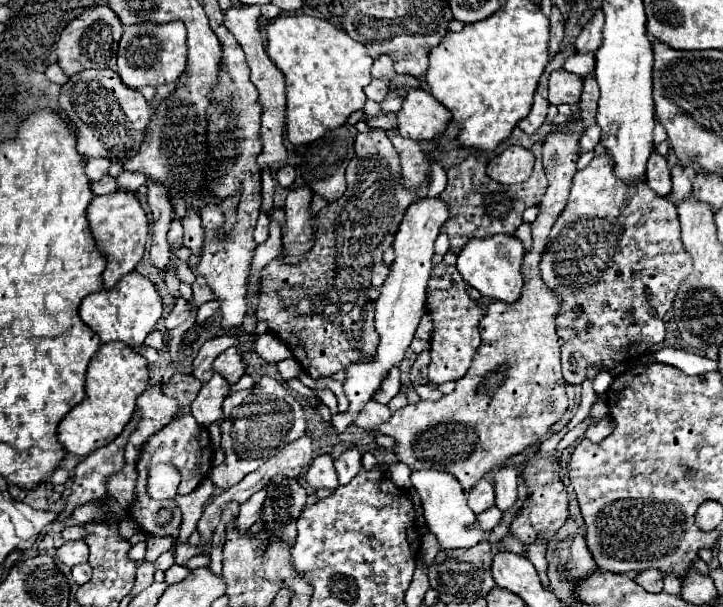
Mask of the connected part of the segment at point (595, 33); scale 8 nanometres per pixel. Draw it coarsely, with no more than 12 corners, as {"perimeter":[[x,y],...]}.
{"perimeter":[[597,10],[575,40],[577,54],[601,46],[603,12]]}

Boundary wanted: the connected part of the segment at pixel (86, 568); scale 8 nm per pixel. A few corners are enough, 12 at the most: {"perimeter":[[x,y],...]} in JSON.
{"perimeter":[[87,562],[73,566],[73,580],[85,584],[91,578],[91,566]]}

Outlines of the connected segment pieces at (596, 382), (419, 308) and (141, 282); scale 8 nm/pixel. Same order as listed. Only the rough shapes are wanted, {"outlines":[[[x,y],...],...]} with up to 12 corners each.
{"outlines":[[[607,370],[593,378],[593,390],[603,396],[611,386],[611,374]],[[439,198],[407,208],[395,260],[375,302],[379,346],[345,368],[345,412],[357,420],[403,360],[425,314],[433,242],[449,216]],[[129,272],[83,298],[81,320],[101,342],[131,348],[163,314],[153,282]]]}

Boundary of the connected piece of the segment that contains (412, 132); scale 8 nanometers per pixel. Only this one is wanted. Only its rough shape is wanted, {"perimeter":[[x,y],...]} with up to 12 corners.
{"perimeter":[[411,88],[401,98],[403,138],[435,140],[451,112]]}

